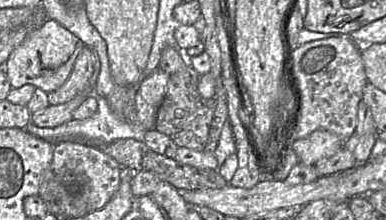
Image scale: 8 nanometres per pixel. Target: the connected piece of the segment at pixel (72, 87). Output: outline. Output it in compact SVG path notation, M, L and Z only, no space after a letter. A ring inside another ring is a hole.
M84 47L67 81L56 91L48 93L50 105L64 104L82 93L87 88L93 72L94 51L89 47Z

